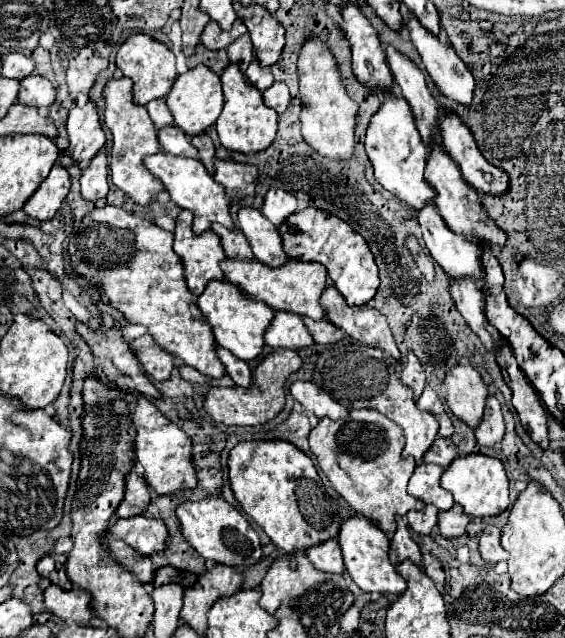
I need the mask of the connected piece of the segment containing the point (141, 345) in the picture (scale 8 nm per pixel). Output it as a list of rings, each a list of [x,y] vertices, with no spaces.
[[[149,333],[143,335],[143,337],[139,337],[139,339],[133,339],[131,347],[133,347],[135,355],[139,357],[145,373],[151,379],[155,379],[155,381],[167,381],[171,377],[171,371],[175,369],[173,355],[167,353],[165,349],[161,349]]]

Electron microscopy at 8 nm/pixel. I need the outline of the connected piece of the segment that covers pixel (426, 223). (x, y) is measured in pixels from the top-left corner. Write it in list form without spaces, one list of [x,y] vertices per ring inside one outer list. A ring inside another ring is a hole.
[[[427,203],[421,211],[417,211],[417,221],[421,225],[421,231],[423,231],[423,239],[425,239],[425,245],[431,253],[431,257],[443,267],[443,271],[453,277],[453,279],[459,279],[459,277],[473,277],[475,281],[481,281],[483,279],[483,267],[481,267],[481,247],[477,243],[471,243],[467,237],[463,235],[457,235],[453,233],[447,223],[441,219],[441,215],[437,213],[435,205],[433,203]]]

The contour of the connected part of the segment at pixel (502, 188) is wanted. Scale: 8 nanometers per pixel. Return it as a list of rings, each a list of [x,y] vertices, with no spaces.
[[[445,109],[441,113],[443,119],[439,121],[439,129],[443,147],[457,161],[465,181],[483,193],[503,195],[509,187],[509,177],[505,175],[505,171],[485,161],[485,157],[477,149],[471,129],[455,113]]]

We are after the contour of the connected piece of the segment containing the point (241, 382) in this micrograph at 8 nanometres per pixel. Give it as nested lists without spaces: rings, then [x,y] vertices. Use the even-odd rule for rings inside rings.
[[[217,347],[217,353],[219,353],[219,359],[223,361],[223,365],[225,365],[225,369],[227,369],[227,375],[229,375],[239,387],[251,387],[253,377],[251,377],[251,367],[249,367],[249,363],[237,359],[237,357],[231,355],[229,351],[225,351],[223,347]]]

